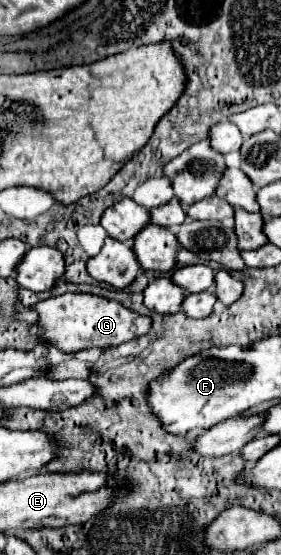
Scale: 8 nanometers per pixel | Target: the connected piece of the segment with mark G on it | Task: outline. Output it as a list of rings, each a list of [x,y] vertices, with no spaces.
[[[61,294],[55,298],[47,298],[33,306],[37,312],[35,326],[43,332],[39,340],[55,346],[61,352],[77,352],[83,348],[111,348],[123,342],[129,342],[137,336],[143,336],[151,328],[151,320],[141,316],[129,308],[123,308],[115,300],[107,300],[93,294]]]

